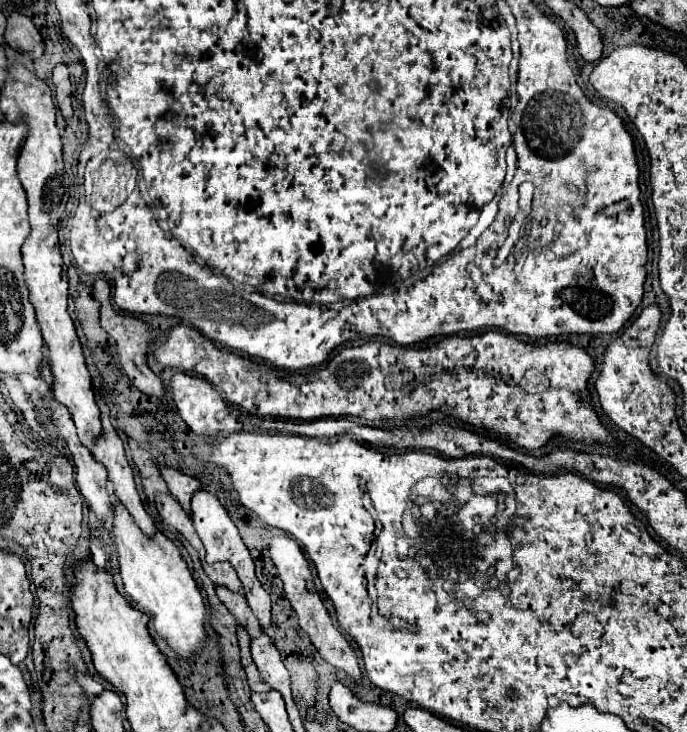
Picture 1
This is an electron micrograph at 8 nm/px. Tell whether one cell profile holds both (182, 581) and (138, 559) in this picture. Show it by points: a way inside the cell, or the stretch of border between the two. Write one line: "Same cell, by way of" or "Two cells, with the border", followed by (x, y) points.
Same cell, by way of (176, 574)

